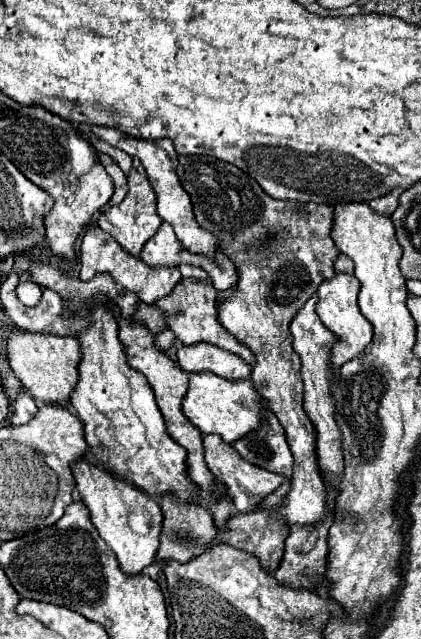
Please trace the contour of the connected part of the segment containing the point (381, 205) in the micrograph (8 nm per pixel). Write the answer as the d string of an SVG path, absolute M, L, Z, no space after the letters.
M394 189L392 193L388 193L388 195L384 195L384 197L380 197L380 199L374 199L372 203L368 203L370 205L370 209L374 211L374 213L380 213L380 215L392 215L394 211L396 211L396 207L398 207L398 197L400 197L400 189Z

